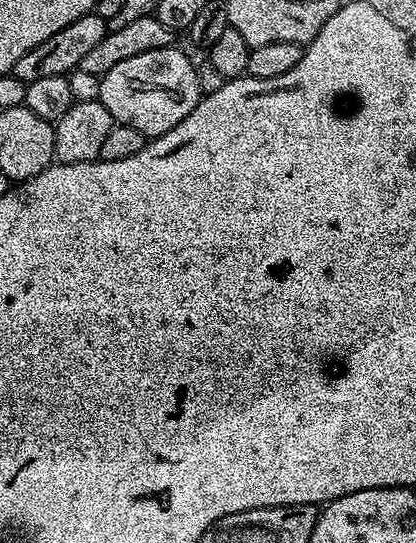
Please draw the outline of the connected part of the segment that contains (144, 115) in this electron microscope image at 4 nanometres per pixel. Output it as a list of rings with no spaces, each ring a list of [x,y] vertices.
[[[176,45],[164,46],[151,52],[143,52],[143,56],[131,56],[131,60],[123,60],[115,64],[111,72],[100,75],[101,96],[99,101],[111,112],[114,123],[127,128],[136,128],[143,132],[146,139],[157,138],[160,134],[171,132],[175,124],[179,124],[201,103],[201,85],[197,79],[198,67]]]

